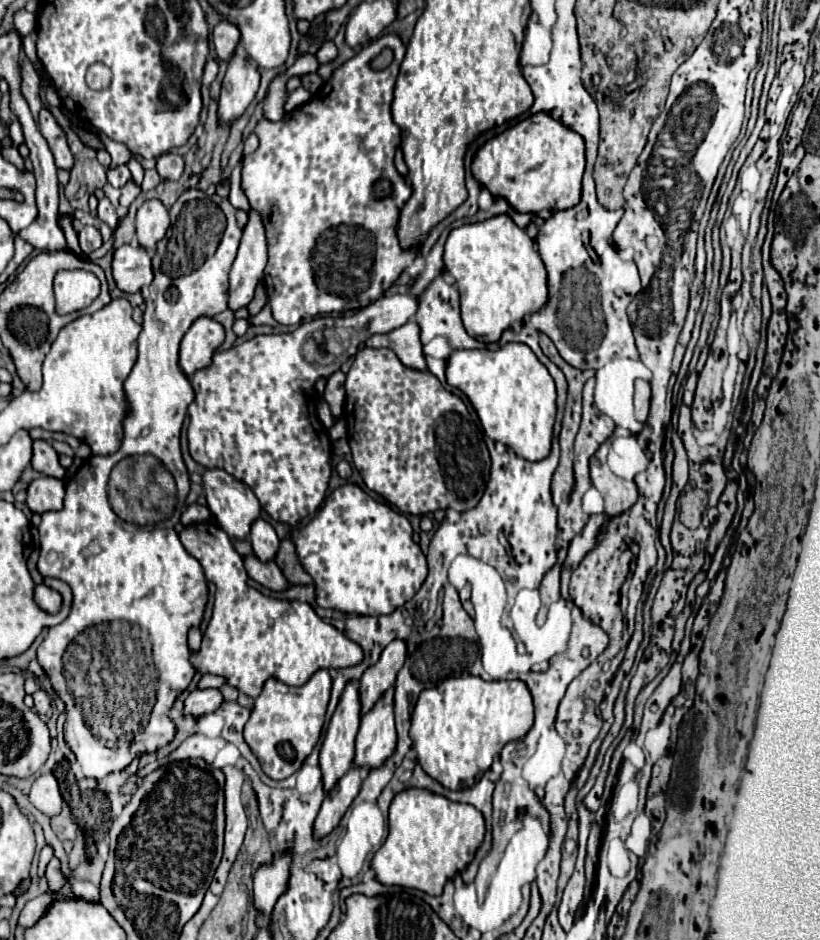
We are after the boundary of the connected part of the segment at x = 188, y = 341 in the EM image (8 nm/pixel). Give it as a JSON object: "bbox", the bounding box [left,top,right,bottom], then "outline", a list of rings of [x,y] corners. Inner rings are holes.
{"bbox":[180,318,224,378],"outline":[[[198,318],[180,344],[180,368],[192,378],[194,372],[212,364],[212,354],[224,342],[224,328],[212,318]]]}

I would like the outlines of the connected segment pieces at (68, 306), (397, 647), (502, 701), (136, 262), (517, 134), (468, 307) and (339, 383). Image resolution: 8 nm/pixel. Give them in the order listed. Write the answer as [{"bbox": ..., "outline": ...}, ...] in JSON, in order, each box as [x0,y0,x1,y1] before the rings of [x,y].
[{"bbox":[54,270,100,314],"outline":[[[62,270],[54,278],[58,312],[68,314],[88,308],[100,294],[100,280],[86,270]]]},{"bbox":[360,640,406,714],"outline":[[[394,640],[384,648],[380,660],[362,674],[362,678],[360,678],[360,706],[362,706],[360,714],[370,712],[376,706],[376,702],[384,696],[384,692],[394,686],[396,674],[402,668],[404,658],[406,658],[406,644],[402,640]]]},{"bbox":[410,676,532,790],"outline":[[[478,676],[450,678],[444,680],[440,686],[424,690],[420,694],[412,714],[410,738],[414,742],[414,750],[418,752],[418,764],[424,768],[428,776],[432,776],[448,790],[466,790],[472,788],[490,770],[492,760],[508,742],[522,740],[526,736],[526,732],[532,728],[532,722],[532,696],[522,680],[484,682]]]},{"bbox":[112,246,152,292],"outline":[[[120,246],[114,250],[114,260],[112,260],[112,276],[116,280],[116,286],[122,292],[140,292],[144,284],[152,282],[152,264],[150,264],[150,254],[148,250],[140,246]]]},{"bbox":[472,112,584,214],"outline":[[[538,112],[488,140],[474,156],[472,174],[492,196],[504,198],[516,212],[540,214],[568,210],[580,202],[584,164],[582,136],[550,114]]]},{"bbox":[444,214,548,344],"outline":[[[506,214],[452,230],[444,246],[444,266],[456,278],[466,332],[486,344],[498,342],[504,330],[548,302],[548,272],[536,244]]]},{"bbox":[324,370,346,418],"outline":[[[338,370],[338,372],[334,372],[328,378],[328,384],[326,384],[326,390],[324,390],[324,400],[330,404],[330,410],[332,410],[332,416],[334,418],[340,418],[342,416],[344,398],[346,398],[344,380],[346,380],[346,374]]]}]

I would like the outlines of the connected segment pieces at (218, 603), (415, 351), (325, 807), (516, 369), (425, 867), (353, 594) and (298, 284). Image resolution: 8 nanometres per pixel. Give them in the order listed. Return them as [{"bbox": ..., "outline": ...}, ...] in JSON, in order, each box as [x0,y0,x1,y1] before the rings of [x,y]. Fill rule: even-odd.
[{"bbox":[180,524,364,698],"outline":[[[192,524],[186,526],[180,532],[180,542],[184,548],[202,564],[204,574],[210,582],[216,584],[216,598],[214,598],[214,612],[212,620],[206,628],[206,634],[202,638],[202,648],[198,654],[192,654],[190,660],[196,670],[204,674],[218,674],[226,676],[228,684],[238,688],[240,692],[256,698],[262,692],[262,686],[266,680],[276,678],[288,686],[304,686],[314,672],[320,668],[348,668],[356,666],[364,660],[362,648],[352,642],[346,634],[338,632],[332,624],[322,622],[310,604],[304,602],[280,602],[276,598],[268,598],[260,594],[254,588],[248,588],[244,580],[244,562],[234,550],[230,538],[224,530],[220,530],[216,524]]]},{"bbox":[366,322,426,370],"outline":[[[406,322],[400,330],[392,330],[388,334],[376,334],[366,340],[370,348],[390,348],[398,354],[400,362],[412,370],[426,370],[426,360],[420,342],[420,328],[416,322]]]},{"bbox":[314,766,362,840],"outline":[[[354,766],[326,794],[326,798],[322,802],[322,808],[320,808],[320,814],[318,814],[316,822],[314,822],[314,838],[316,840],[328,836],[338,826],[338,822],[342,820],[342,816],[350,808],[352,800],[356,798],[358,790],[360,790],[360,784],[362,784],[360,782],[360,770]]]},{"bbox":[446,344,556,462],"outline":[[[506,344],[498,350],[478,352],[454,350],[446,366],[446,380],[468,396],[488,438],[512,448],[530,462],[544,460],[550,454],[556,386],[546,366],[526,344]]]},{"bbox":[372,788,486,896],"outline":[[[410,788],[396,794],[396,798],[390,804],[388,828],[390,828],[390,834],[386,842],[380,846],[380,850],[372,858],[372,870],[376,872],[376,878],[386,886],[414,888],[430,896],[440,896],[444,884],[466,870],[466,866],[474,860],[476,850],[482,846],[484,834],[486,834],[482,812],[478,812],[476,808],[470,808],[470,804],[452,802],[452,800],[446,800],[444,796],[432,794],[428,790],[420,790],[420,788]]]},{"bbox":[296,484,428,616],"outline":[[[344,484],[328,496],[318,516],[298,532],[296,552],[304,570],[314,578],[316,602],[322,608],[334,608],[340,612],[356,612],[364,616],[392,614],[418,592],[428,574],[426,556],[420,546],[412,542],[410,522],[390,506],[372,500],[356,484]]]},{"bbox":[242,34,416,326],"outline":[[[384,34],[376,40],[372,40],[368,46],[364,46],[354,58],[350,58],[348,62],[344,62],[340,68],[336,68],[332,72],[332,76],[326,80],[326,84],[320,88],[318,94],[322,96],[314,96],[310,98],[306,104],[294,108],[292,112],[288,112],[282,120],[278,122],[270,122],[270,120],[260,120],[256,126],[256,136],[260,140],[258,150],[254,150],[252,154],[244,156],[244,168],[242,168],[242,190],[250,202],[250,206],[254,210],[260,212],[260,216],[264,218],[264,228],[266,228],[266,238],[268,238],[268,264],[264,270],[264,284],[266,284],[266,292],[270,294],[270,306],[272,306],[272,314],[274,320],[278,324],[284,326],[294,326],[300,324],[300,320],[310,320],[314,316],[324,316],[330,312],[340,312],[342,308],[362,308],[366,304],[370,304],[372,300],[378,298],[378,290],[390,288],[392,282],[400,276],[400,272],[412,264],[412,260],[416,258],[416,250],[408,250],[404,252],[398,244],[398,236],[396,236],[396,222],[398,222],[398,212],[400,208],[406,204],[406,200],[410,198],[412,190],[410,186],[406,186],[404,178],[396,172],[394,168],[394,152],[400,144],[400,130],[394,124],[392,116],[390,116],[390,102],[392,102],[392,92],[394,92],[394,84],[396,84],[396,76],[400,70],[400,64],[404,60],[406,54],[406,44],[400,40],[398,34]],[[382,48],[392,48],[394,50],[394,60],[388,68],[384,70],[374,70],[372,68],[372,60],[380,54]],[[382,180],[388,180],[392,184],[392,190],[386,198],[376,198],[374,194],[374,186]]]}]

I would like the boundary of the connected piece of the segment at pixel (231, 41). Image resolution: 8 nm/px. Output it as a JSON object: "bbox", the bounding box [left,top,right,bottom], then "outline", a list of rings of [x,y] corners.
{"bbox":[212,20,240,60],"outline":[[[220,20],[212,30],[212,38],[214,38],[214,48],[218,58],[228,60],[240,42],[240,30],[232,22]]]}

